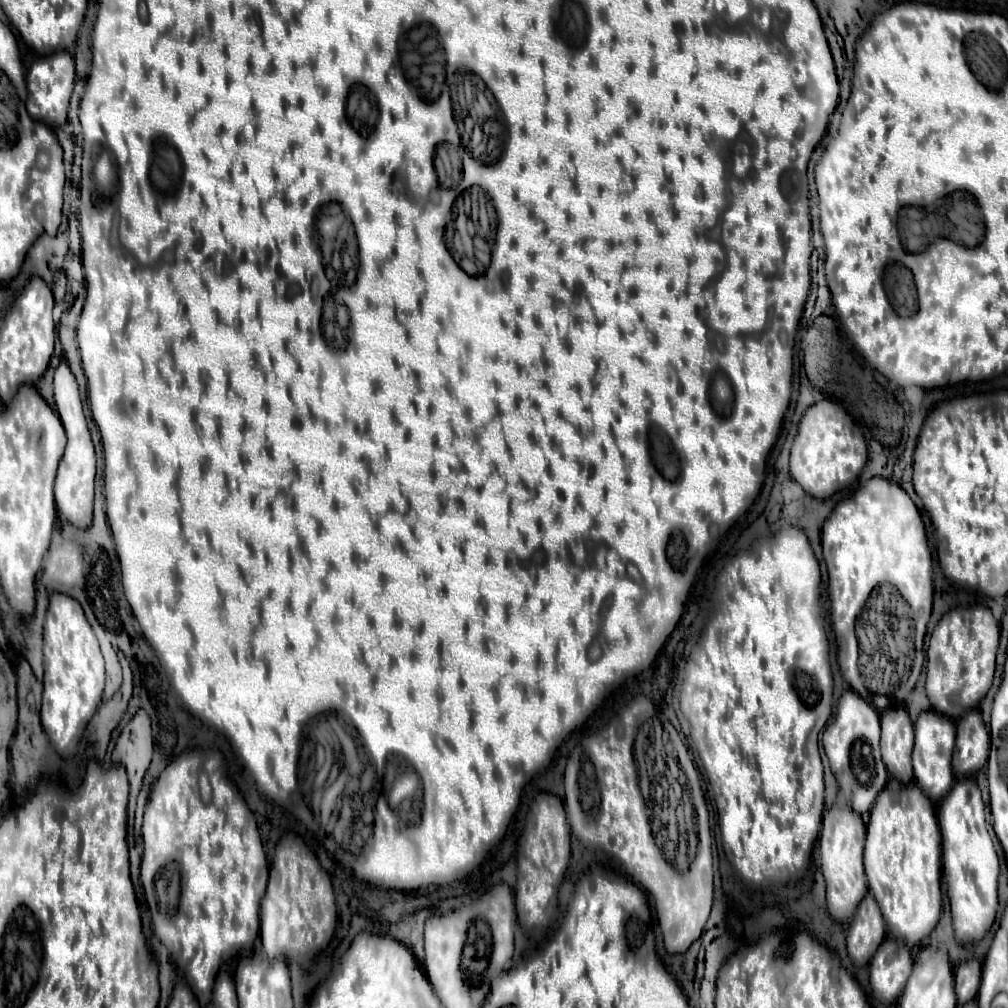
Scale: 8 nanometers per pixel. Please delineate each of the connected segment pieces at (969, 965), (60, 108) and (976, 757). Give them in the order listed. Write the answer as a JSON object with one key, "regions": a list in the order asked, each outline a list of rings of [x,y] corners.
{"regions":[[[[969,960],[957,966],[955,994],[957,994],[959,1006],[965,1006],[969,1000],[975,1000],[979,982],[981,982],[981,960]]],[[[53,52],[38,57],[27,74],[27,90],[29,90],[27,112],[29,112],[29,116],[49,128],[63,126],[67,122],[73,80],[75,80],[75,64],[73,64],[73,58],[69,56],[69,52]]],[[[979,710],[967,712],[957,720],[957,742],[953,750],[953,770],[955,776],[977,774],[989,758],[989,732],[981,720]]]]}

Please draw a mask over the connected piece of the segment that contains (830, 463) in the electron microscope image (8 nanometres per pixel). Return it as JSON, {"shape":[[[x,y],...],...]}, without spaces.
{"shape":[[[821,400],[811,406],[799,424],[799,432],[791,446],[791,476],[813,498],[829,498],[841,488],[847,488],[867,462],[867,444],[853,418],[835,402]]]}

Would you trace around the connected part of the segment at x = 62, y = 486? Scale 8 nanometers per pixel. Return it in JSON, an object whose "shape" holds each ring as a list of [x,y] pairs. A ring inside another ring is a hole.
{"shape":[[[63,360],[59,368],[55,370],[55,404],[59,418],[67,432],[67,448],[61,458],[57,478],[55,478],[55,504],[59,510],[61,520],[77,526],[77,528],[89,528],[93,520],[93,482],[95,482],[95,448],[89,436],[87,420],[83,416],[83,406],[79,398],[79,388],[75,382],[75,376],[71,374],[67,362]]]}

